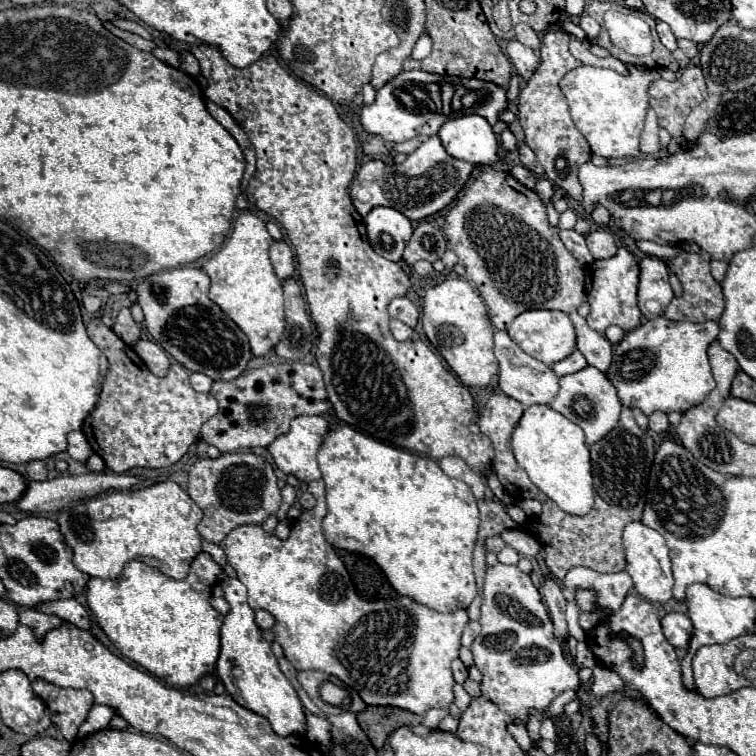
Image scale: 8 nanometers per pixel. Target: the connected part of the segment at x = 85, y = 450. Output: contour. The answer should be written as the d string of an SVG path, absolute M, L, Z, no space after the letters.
M71 432L71 434L67 436L67 442L69 442L69 448L67 448L69 456L71 456L73 460L81 462L81 464L87 464L89 456L93 454L93 450L91 450L87 438L83 436L83 432Z

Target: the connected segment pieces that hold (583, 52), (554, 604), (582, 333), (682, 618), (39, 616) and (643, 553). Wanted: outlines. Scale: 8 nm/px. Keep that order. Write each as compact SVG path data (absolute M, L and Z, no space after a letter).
M573 38L571 44L569 44L569 50L571 50L571 54L573 54L577 60L581 60L583 64L607 66L605 60L601 60L601 58L597 58L597 56L591 54L589 42L586 40L575 40L575 38Z
M545 578L545 582L543 582L543 600L551 614L551 620L555 626L555 636L559 638L561 644L565 644L563 640L567 638L567 624L565 624L565 604L567 602L561 594L559 582L555 582L553 578Z
M577 312L571 314L571 322L577 330L577 350L587 358L589 366L595 366L597 370L605 372L609 368L611 356L613 356L613 348L611 348L609 340L603 334L589 328L585 318L581 318Z
M671 612L667 616L661 618L663 624L663 634L665 638L675 646L685 650L689 646L691 640L691 632L693 632L693 624L689 620L689 616L679 614L679 612Z
M23 608L19 612L19 622L29 626L33 632L35 632L35 638L37 642L43 642L45 634L49 630L55 630L57 626L61 626L61 618L57 618L55 614L45 614L45 612L39 612L35 608Z
M631 522L623 530L623 546L625 546L625 554L627 554L625 570L631 574L635 590L651 602L671 600L673 574L671 574L671 560L669 560L669 550L667 550L665 538L657 530L647 528L641 522Z

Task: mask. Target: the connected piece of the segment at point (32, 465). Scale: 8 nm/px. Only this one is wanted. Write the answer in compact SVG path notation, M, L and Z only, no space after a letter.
M33 460L27 464L27 480L37 480L37 482L47 480L47 470L41 460Z

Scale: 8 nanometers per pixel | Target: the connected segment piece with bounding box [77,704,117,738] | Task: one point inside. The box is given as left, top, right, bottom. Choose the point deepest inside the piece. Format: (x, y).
(100, 716)

